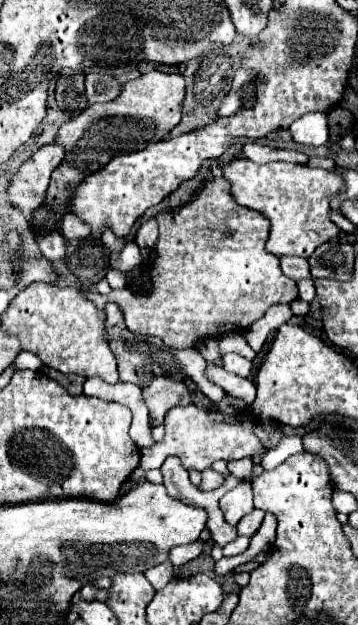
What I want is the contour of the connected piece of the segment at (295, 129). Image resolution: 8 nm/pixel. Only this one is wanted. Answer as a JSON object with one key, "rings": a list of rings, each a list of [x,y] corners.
{"rings":[[[310,111],[290,125],[294,141],[302,145],[324,145],[328,141],[328,113]]]}

